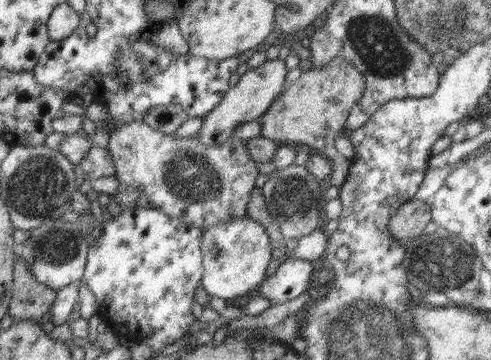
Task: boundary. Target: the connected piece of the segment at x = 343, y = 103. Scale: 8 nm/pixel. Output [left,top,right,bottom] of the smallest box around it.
[259,57,365,187]

